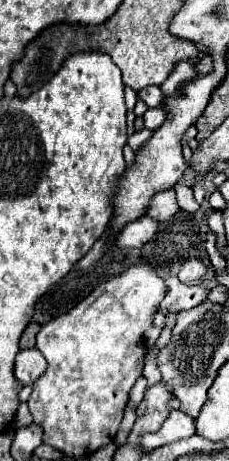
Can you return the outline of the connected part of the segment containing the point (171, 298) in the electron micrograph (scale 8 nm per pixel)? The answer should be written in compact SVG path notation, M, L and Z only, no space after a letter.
M169 277L165 283L169 287L169 293L165 295L165 299L159 305L159 311L165 315L193 309L195 305L203 303L203 299L207 297L207 291L209 291L203 285L185 285L177 277Z

